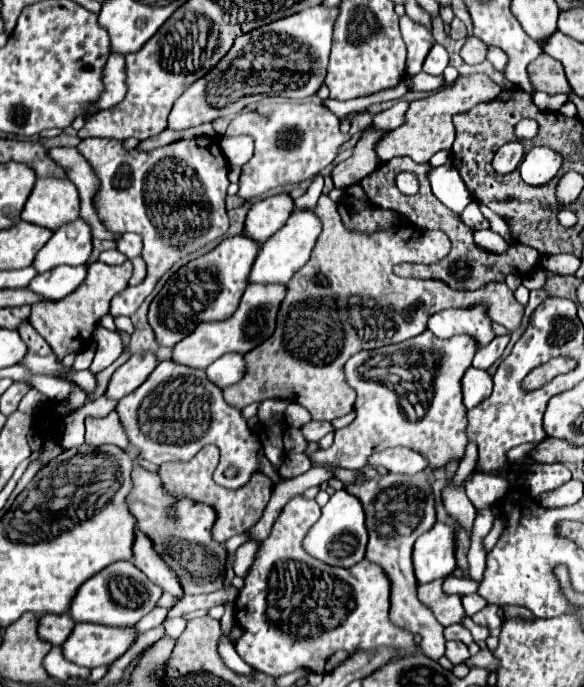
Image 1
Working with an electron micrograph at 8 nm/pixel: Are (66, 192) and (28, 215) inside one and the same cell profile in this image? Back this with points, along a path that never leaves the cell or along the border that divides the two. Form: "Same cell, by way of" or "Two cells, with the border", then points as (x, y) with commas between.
Same cell, by way of (52, 212)

